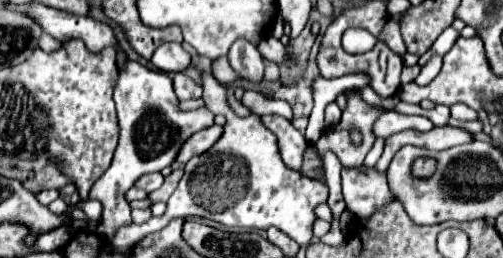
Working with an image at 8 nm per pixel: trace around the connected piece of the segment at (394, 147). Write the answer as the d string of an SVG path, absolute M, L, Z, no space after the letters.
M443 126L443 128L433 128L429 132L417 132L417 130L403 130L403 132L397 132L393 136L387 138L387 144L385 144L385 152L383 156L379 158L379 172L387 170L393 154L405 146L405 144L413 144L413 146L425 146L429 150L447 150L451 146L457 146L457 144L469 144L473 138L471 132L463 130L463 128L453 128L453 126Z

